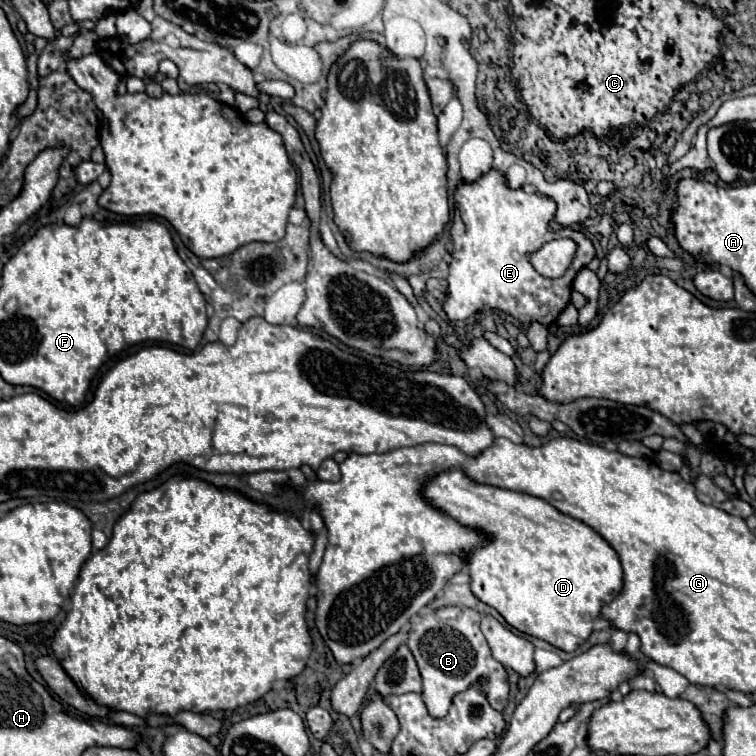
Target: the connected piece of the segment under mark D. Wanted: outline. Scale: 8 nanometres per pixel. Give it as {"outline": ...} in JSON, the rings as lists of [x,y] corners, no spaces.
{"outline":[[[460,469],[444,471],[432,477],[426,483],[424,495],[434,507],[452,515],[458,523],[476,527],[492,537],[488,545],[470,553],[468,569],[472,577],[472,593],[486,605],[494,607],[514,629],[526,635],[538,637],[570,653],[590,637],[592,625],[602,607],[622,591],[622,565],[618,553],[608,545],[608,541],[582,521],[560,513],[544,499],[492,485],[478,485]]]}

